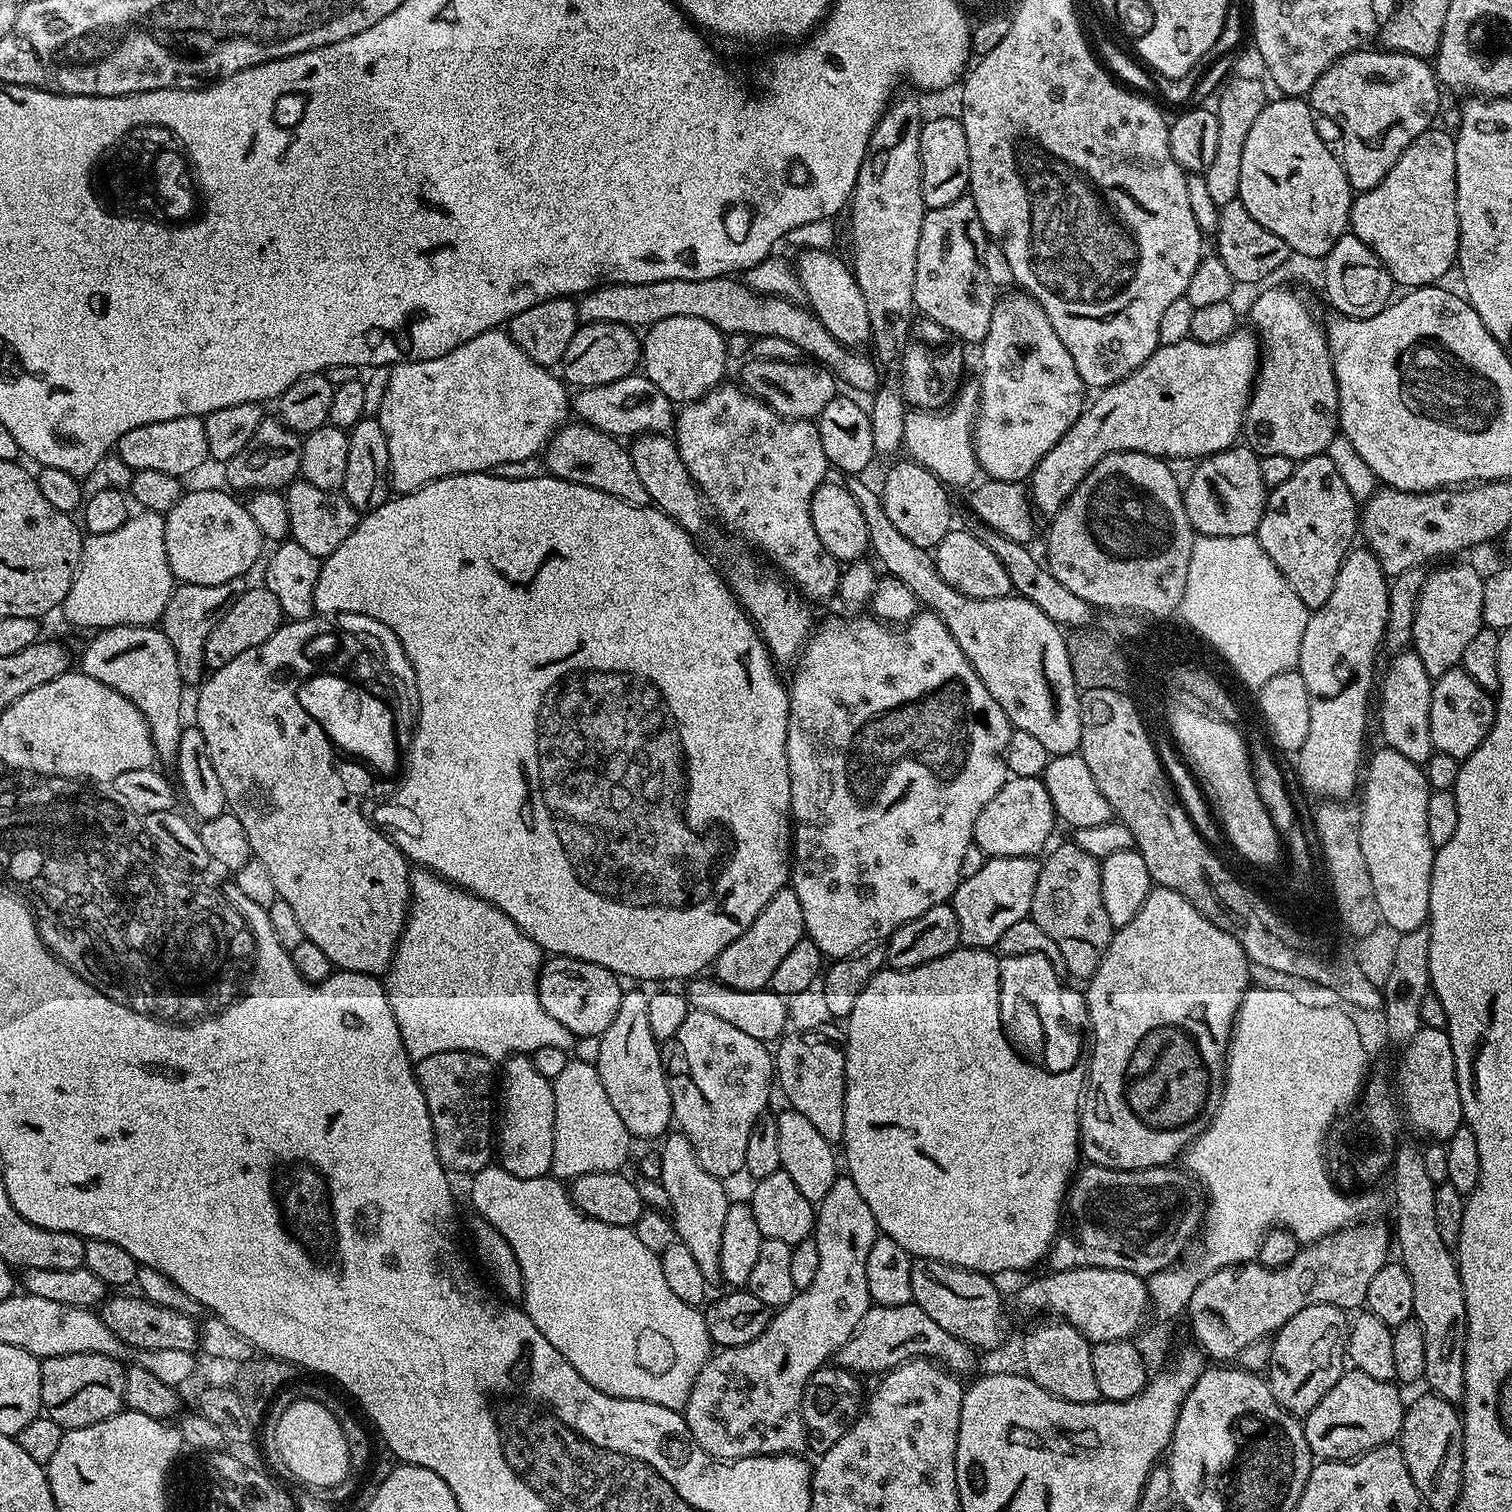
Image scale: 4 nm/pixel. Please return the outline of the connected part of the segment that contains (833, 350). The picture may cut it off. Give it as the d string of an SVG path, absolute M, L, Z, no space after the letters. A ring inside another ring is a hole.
M731 275L718 278L706 278L705 280L663 280L662 282L650 282L649 284L606 284L593 291L585 292L579 297L576 304L576 319L580 324L597 324L598 322L610 322L611 324L626 324L633 330L647 329L654 322L662 322L662 318L678 318L689 316L690 318L702 318L710 322L715 328L719 328L725 334L731 332L745 332L748 338L758 336L777 336L786 338L786 342L794 342L794 346L800 348L801 353L808 352L813 361L827 368L841 385L849 384L851 391L871 394L876 391L881 383L882 376L876 373L878 364L871 355L863 356L863 351L848 348L803 303L795 299L785 299L783 296L764 295L748 287L743 279L733 278Z

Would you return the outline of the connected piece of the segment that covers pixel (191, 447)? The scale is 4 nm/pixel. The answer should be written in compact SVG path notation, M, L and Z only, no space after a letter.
M199 416L170 418L170 422L150 422L150 426L138 426L138 430L122 434L114 452L133 472L163 470L166 474L187 478L195 468L203 466L204 460L209 459L206 426Z

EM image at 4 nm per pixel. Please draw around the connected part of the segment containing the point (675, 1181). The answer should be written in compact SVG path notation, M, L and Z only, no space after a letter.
M669 1131L662 1143L664 1145L658 1148L662 1162L659 1181L670 1196L670 1219L677 1241L690 1250L694 1262L698 1262L698 1270L702 1270L708 1281L719 1281L718 1254L722 1254L722 1226L726 1223L726 1210L730 1203L728 1192L724 1189L725 1181L702 1170L702 1162L698 1162L698 1154L694 1154L694 1146L690 1146L690 1138L686 1138L683 1132Z

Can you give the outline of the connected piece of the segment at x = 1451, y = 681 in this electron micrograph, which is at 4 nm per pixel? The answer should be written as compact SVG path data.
M1457 666L1446 674L1435 677L1430 698L1430 738L1433 749L1442 754L1450 754L1463 761L1490 734L1496 717L1496 701L1493 693L1487 692L1470 674Z

